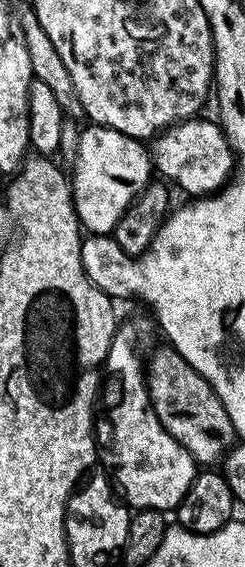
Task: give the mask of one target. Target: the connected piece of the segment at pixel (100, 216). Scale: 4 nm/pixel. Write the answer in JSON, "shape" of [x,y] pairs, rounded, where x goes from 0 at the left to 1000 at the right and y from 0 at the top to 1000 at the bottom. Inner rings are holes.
{"shape":[[[351,219],[327,229],[314,277],[290,286],[290,325],[298,328],[298,363],[314,374],[314,388],[331,392],[335,406],[363,414],[457,413],[469,393],[518,372],[518,365],[559,353],[559,346],[608,325],[633,300],[616,270],[592,263],[555,242],[522,242],[433,220]]]}

